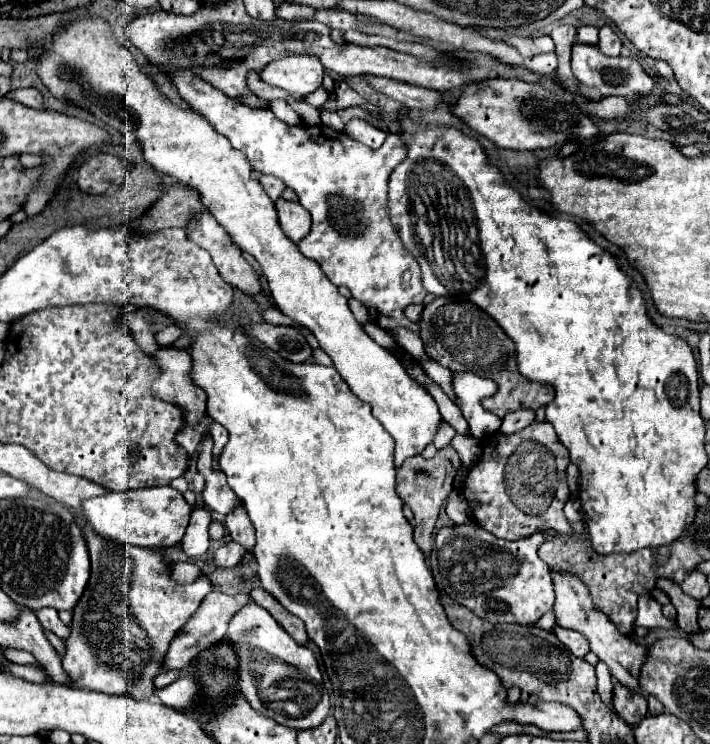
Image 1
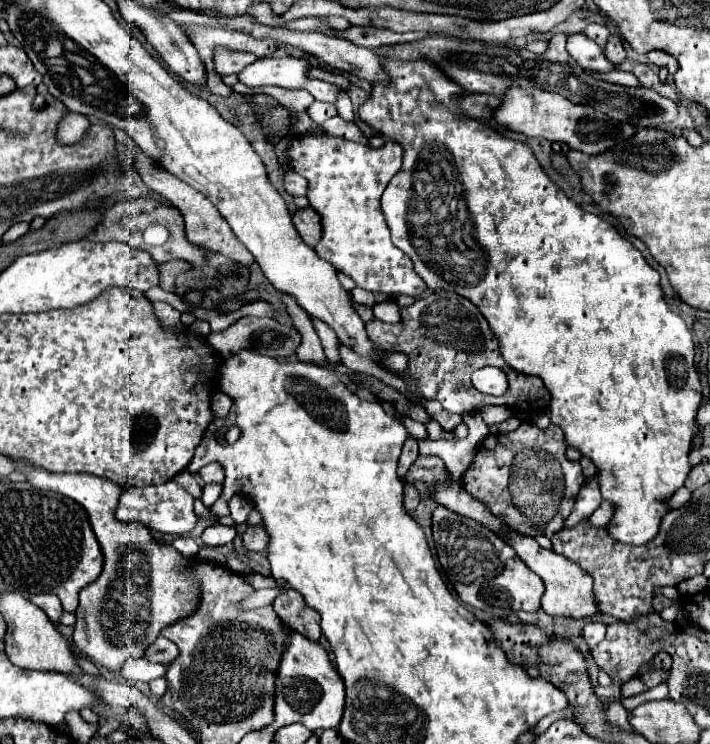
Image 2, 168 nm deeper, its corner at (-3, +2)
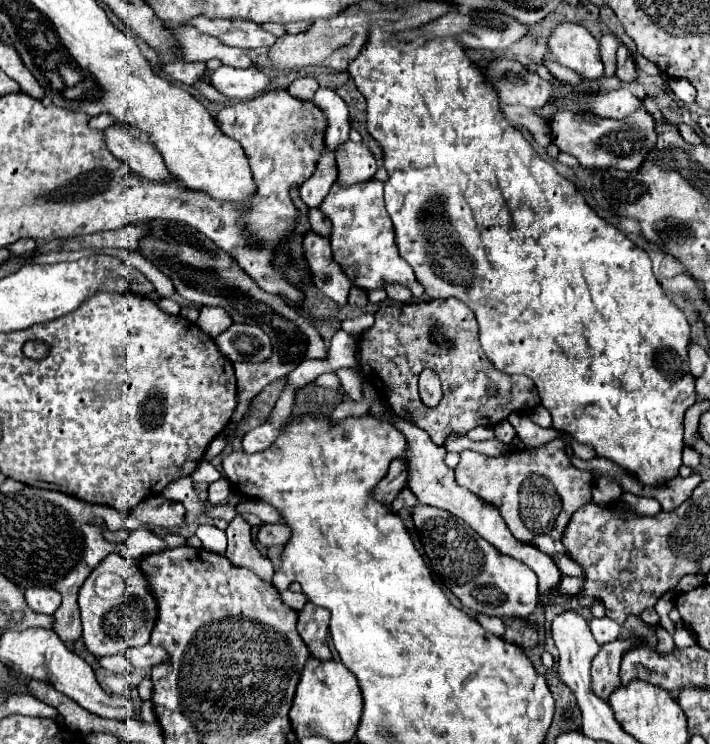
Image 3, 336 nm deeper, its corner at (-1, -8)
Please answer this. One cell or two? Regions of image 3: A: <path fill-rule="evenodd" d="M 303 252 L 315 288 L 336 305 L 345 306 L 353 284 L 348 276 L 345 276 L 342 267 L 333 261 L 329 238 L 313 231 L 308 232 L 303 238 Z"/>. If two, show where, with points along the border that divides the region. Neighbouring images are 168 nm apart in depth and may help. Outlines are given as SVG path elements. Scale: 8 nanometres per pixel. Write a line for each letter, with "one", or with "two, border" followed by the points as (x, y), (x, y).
A: one

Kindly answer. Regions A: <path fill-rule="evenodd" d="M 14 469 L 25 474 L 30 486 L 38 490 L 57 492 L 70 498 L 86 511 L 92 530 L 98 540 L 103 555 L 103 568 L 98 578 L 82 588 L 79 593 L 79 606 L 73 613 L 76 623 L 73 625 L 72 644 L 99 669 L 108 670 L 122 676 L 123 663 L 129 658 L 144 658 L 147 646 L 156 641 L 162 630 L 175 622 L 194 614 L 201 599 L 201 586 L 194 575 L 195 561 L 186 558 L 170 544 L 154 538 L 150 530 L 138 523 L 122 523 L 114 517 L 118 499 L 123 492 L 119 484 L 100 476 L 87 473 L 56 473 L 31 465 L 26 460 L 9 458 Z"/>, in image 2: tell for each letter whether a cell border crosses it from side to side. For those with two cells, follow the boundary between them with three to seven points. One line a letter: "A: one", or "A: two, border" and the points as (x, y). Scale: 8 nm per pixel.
A: one

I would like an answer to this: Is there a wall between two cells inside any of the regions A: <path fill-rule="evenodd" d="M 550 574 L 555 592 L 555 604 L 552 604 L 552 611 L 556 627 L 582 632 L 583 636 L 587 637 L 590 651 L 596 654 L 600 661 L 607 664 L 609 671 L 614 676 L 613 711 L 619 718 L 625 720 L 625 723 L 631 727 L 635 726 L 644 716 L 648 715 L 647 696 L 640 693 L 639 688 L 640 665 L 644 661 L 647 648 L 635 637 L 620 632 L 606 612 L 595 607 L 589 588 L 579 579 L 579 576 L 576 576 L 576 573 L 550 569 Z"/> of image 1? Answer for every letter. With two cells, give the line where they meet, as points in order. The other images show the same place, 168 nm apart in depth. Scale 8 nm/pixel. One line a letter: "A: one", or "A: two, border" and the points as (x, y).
A: two, border (615, 682), (622, 683), (639, 692)

